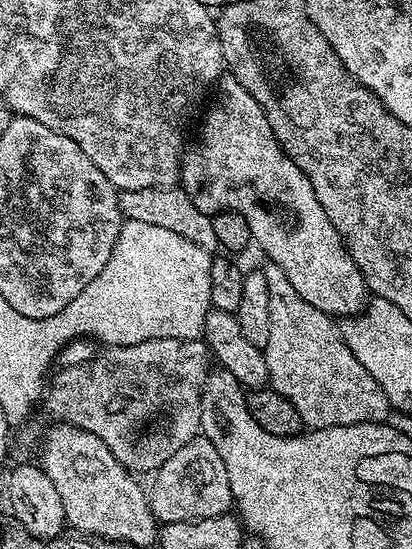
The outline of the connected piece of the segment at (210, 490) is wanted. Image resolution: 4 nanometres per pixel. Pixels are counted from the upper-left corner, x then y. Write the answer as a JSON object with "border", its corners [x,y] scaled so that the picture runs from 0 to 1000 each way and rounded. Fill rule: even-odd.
{"border":[[[495,794],[466,798],[405,845],[379,856],[371,893],[362,900],[362,922],[383,953],[481,951],[519,944],[534,936],[558,934],[568,927],[566,898],[556,880],[551,852],[541,852],[541,838]]]}

